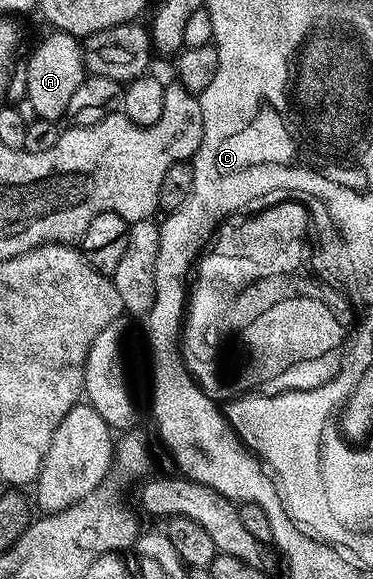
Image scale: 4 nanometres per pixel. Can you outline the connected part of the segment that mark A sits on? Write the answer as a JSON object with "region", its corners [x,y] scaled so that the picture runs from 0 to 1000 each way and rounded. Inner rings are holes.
{"region":[[[137,50],[126,66],[102,73],[102,81],[80,93],[70,107],[70,176],[91,188],[91,204],[115,204],[164,212],[177,200],[182,173],[204,152],[236,131],[231,112],[220,104],[214,73],[196,59],[177,59],[166,52]]]}

